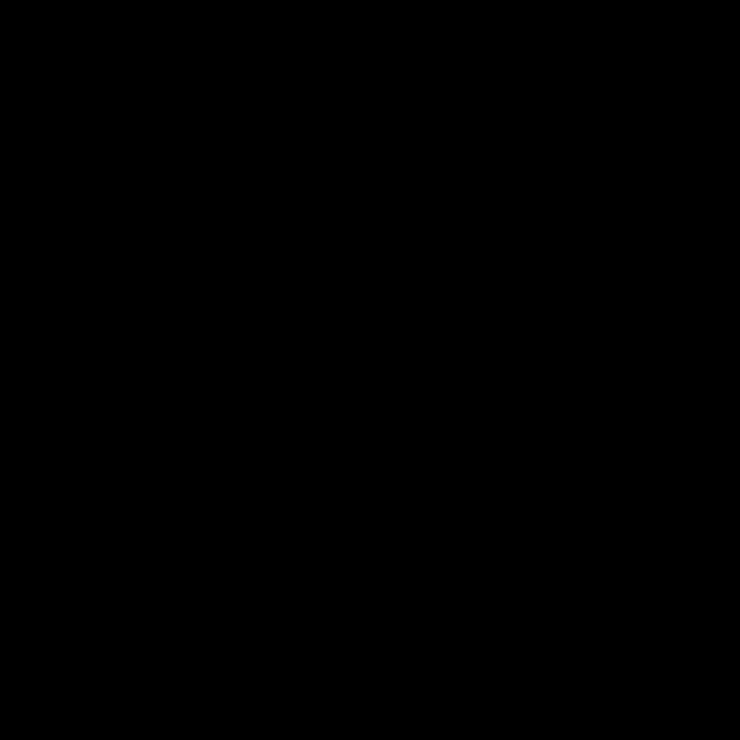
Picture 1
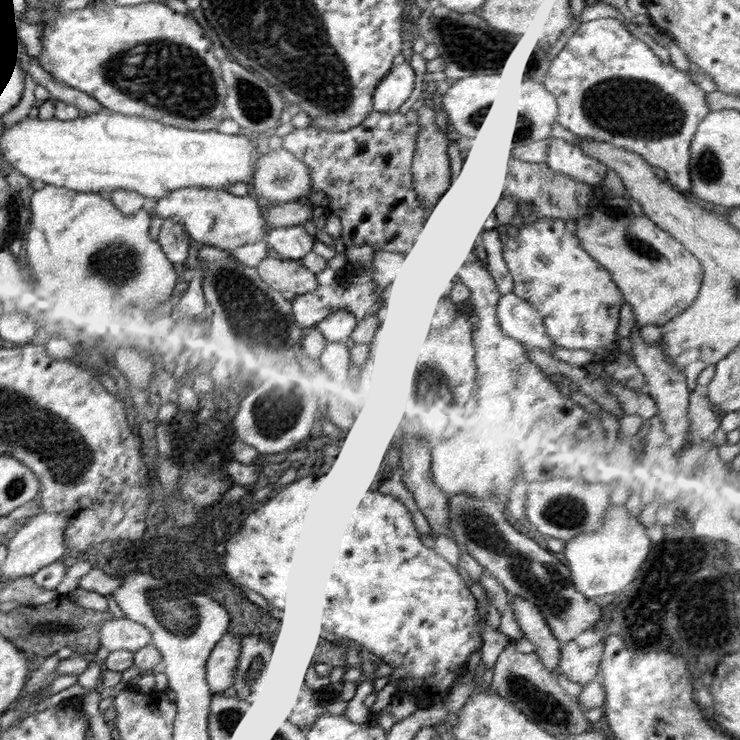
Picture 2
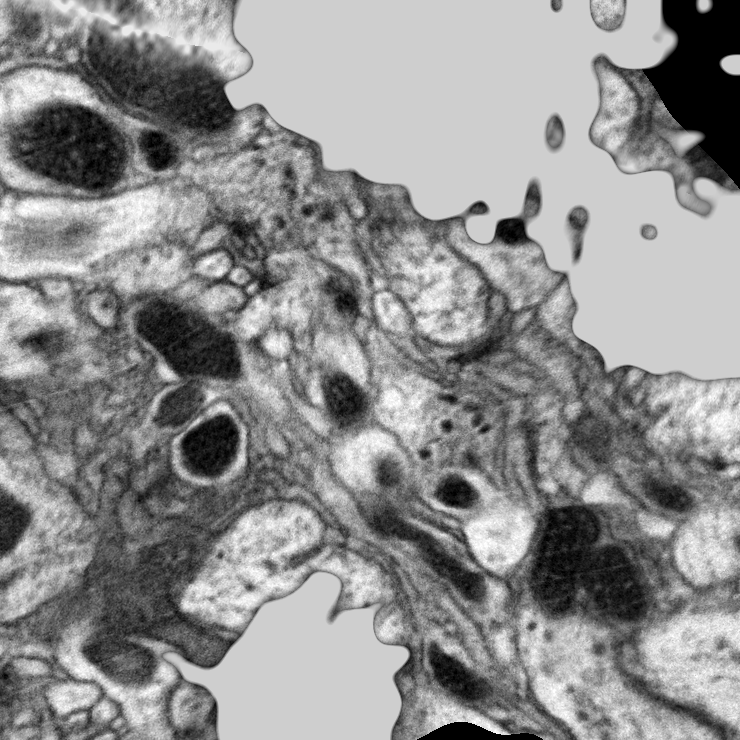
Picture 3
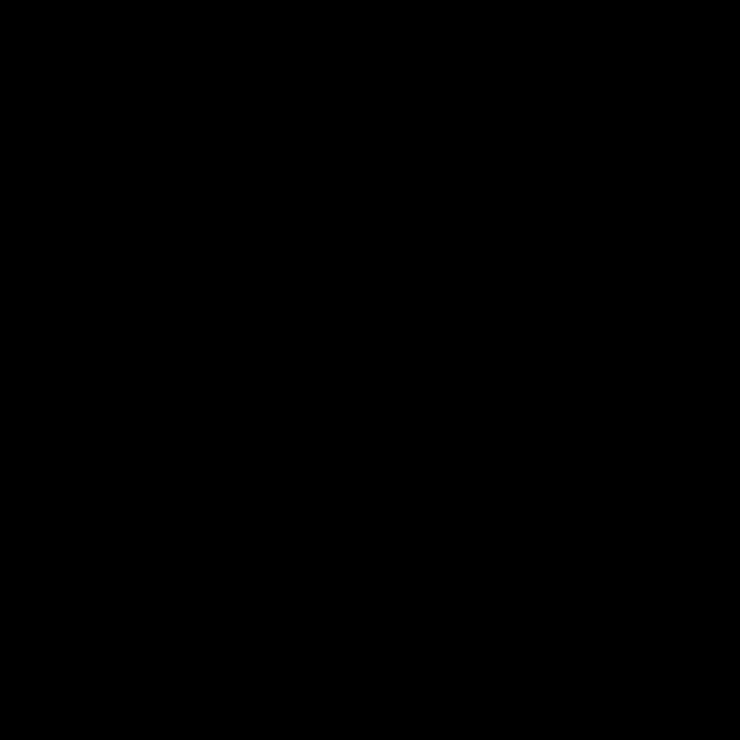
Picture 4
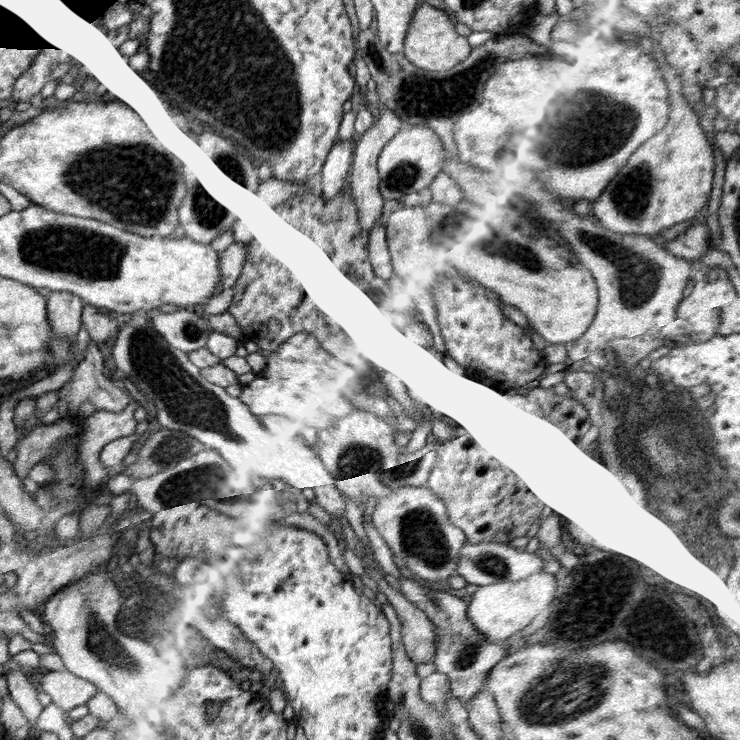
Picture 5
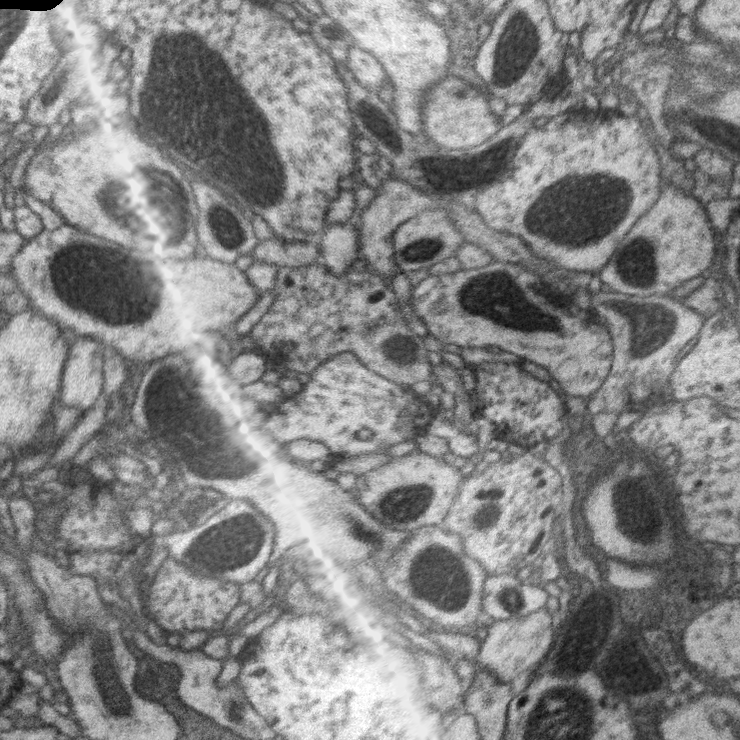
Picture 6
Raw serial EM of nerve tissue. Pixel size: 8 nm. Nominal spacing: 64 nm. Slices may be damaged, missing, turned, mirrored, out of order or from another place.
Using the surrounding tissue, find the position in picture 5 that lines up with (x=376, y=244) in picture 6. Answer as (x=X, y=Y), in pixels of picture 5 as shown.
(x=364, y=171)

